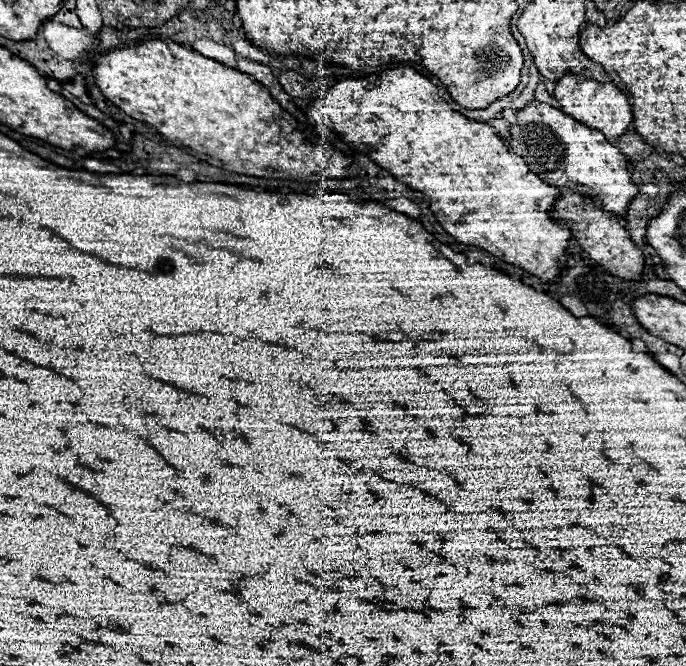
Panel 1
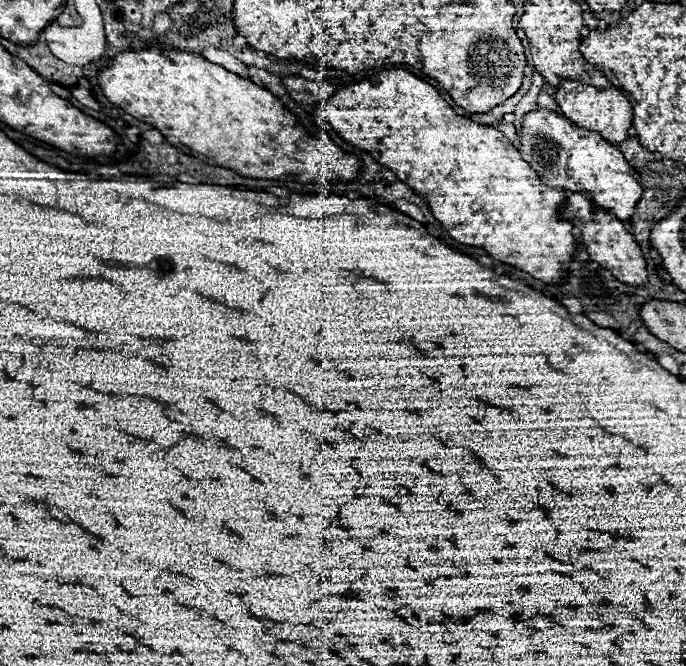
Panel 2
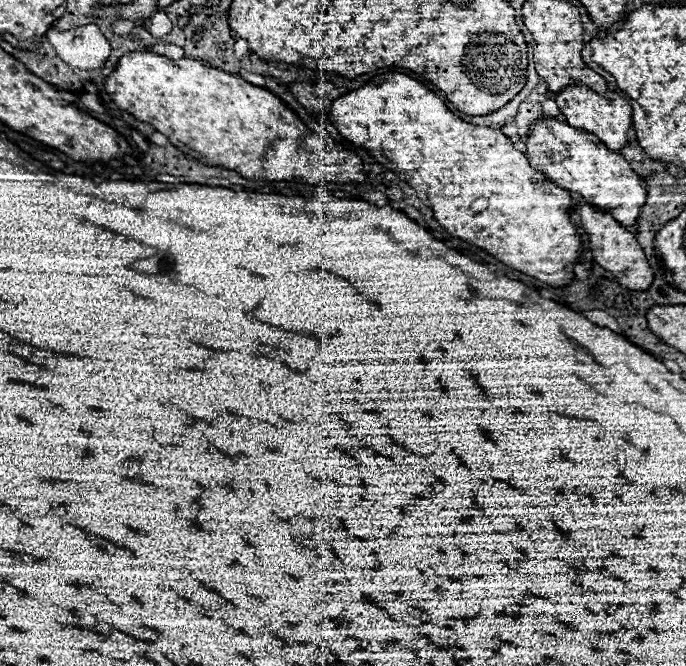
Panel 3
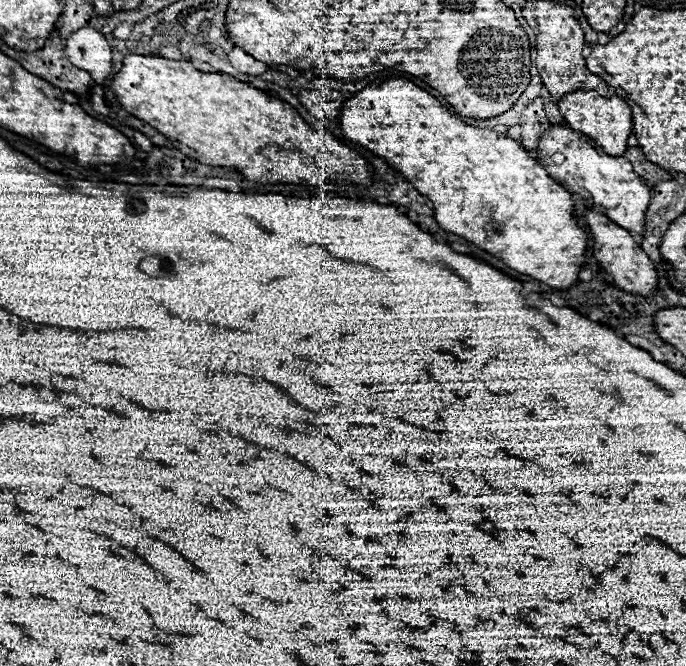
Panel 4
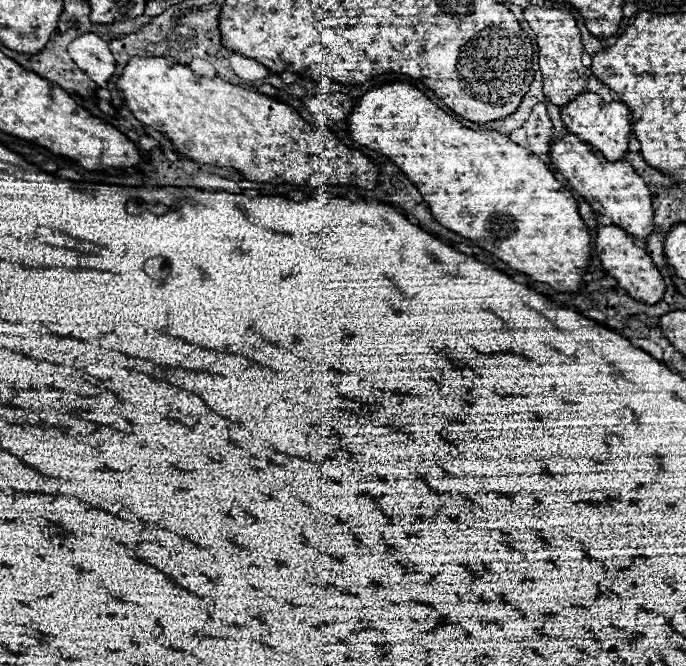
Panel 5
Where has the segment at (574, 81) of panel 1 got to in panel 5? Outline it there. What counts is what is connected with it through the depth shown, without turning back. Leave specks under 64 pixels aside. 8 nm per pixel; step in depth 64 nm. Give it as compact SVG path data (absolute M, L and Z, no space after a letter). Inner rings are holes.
M594 92L578 94L576 100L562 106L562 120L570 134L576 134L578 138L582 138L582 142L592 144L598 152L604 154L604 158L612 158L612 162L624 158L624 154L628 150L630 130L632 130L630 110L624 102L620 102L620 100L604 102Z

